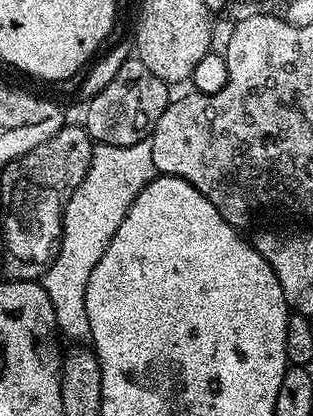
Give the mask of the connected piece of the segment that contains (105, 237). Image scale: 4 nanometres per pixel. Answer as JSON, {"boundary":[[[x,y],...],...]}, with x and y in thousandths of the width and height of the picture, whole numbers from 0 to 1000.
{"boundary":[[[482,334],[431,341],[431,351],[355,351],[351,346],[300,344],[291,399],[252,438],[252,447],[227,466],[227,476],[201,493],[195,514],[195,589],[182,596],[182,613],[169,618],[163,639],[137,666],[150,697],[150,716],[163,716],[163,736],[176,745],[185,774],[249,769],[268,774],[278,764],[278,678],[291,668],[291,649],[329,620],[367,553],[393,534],[406,505],[431,486],[438,469],[457,459],[505,421],[495,389],[482,380]]]}

